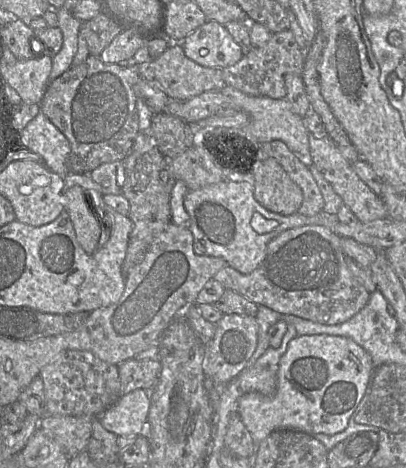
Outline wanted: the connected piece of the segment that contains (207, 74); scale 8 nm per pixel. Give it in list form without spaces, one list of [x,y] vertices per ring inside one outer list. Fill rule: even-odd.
[[[171,43],[155,61],[145,67],[145,76],[154,80],[170,100],[184,101],[208,91],[221,91],[226,86],[222,70],[201,66],[188,59],[180,43]]]

